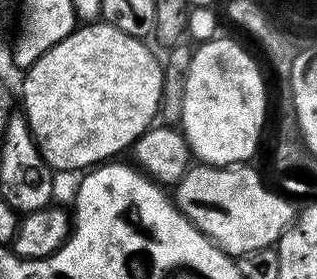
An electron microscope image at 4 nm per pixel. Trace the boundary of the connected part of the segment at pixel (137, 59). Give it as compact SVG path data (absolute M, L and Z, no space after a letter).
M106 22L76 27L57 46L45 50L37 62L22 73L23 107L32 138L41 158L54 170L75 172L78 168L90 169L110 161L118 152L132 147L135 141L152 127L159 115L159 103L163 92L163 68L160 61L146 48L144 41L130 36L117 26Z

